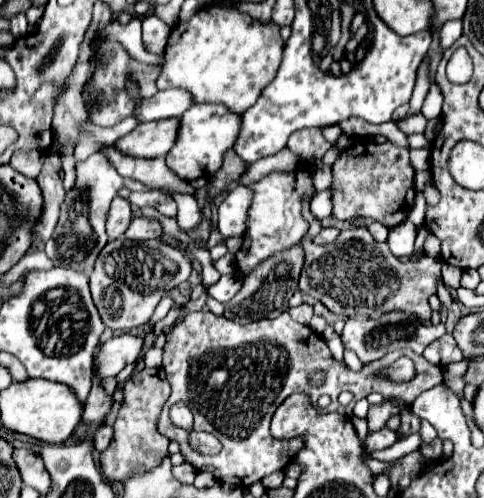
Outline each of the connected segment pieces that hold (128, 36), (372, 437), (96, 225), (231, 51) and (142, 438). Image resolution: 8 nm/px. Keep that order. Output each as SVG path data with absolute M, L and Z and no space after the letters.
M133 16L133 20L129 24L119 24L119 22L111 22L103 32L101 32L101 38L103 40L117 40L125 46L125 50L131 54L133 60L137 62L143 62L143 64L155 64L157 62L157 56L149 54L143 50L143 44L141 44L141 22L143 18L141 16Z
M381 428L379 432L373 432L367 436L365 440L365 448L367 452L374 452L386 449L397 441L397 434L389 428Z
M91 154L85 162L77 164L77 182L75 188L67 194L63 206L61 206L61 218L59 224L45 244L47 256L53 260L55 266L63 264L63 268L75 268L77 272L91 272L99 252L103 250L103 244L107 244L107 234L103 232L103 220L107 218L111 200L115 198L117 190L127 186L129 190L147 190L147 186L121 178L115 168L109 164L109 160L103 154Z
M209 4L195 12L191 20L179 22L173 28L165 50L167 64L157 78L157 88L185 88L193 94L195 102L225 104L241 114L255 104L279 70L285 48L279 30L273 20L259 22L237 8Z
M143 368L135 372L124 383L123 401L117 420L113 424L113 440L109 448L101 454L101 472L105 480L113 482L125 482L131 474L149 472L151 468L159 466L165 456L169 456L169 438L161 436L155 428L155 414L161 412L163 404L167 402L171 394L171 386L165 378L163 368Z

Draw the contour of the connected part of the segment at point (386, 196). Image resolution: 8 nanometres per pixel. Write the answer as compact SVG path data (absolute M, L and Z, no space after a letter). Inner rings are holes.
M371 140L353 144L349 150L341 152L339 160L333 164L333 216L339 220L363 216L389 228L399 226L413 206L413 174L407 148L397 148L391 142L375 144Z

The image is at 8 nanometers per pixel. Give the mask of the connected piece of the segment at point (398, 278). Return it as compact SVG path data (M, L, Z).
M349 228L341 230L337 240L327 244L327 246L317 246L309 240L309 234L303 238L303 246L307 250L305 254L305 264L301 270L299 278L299 290L311 298L317 298L323 302L333 314L345 316L345 318L379 318L385 312L391 310L405 310L415 316L421 316L423 320L431 318L431 308L429 308L429 296L435 294L437 290L437 280L441 278L441 266L443 260L439 258L429 258L423 256L417 262L407 262L403 264L399 258L395 258L385 242L377 242L367 228Z

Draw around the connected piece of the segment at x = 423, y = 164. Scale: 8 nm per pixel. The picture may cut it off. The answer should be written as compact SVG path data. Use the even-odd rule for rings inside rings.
M411 150L411 166L415 172L429 170L429 150Z

